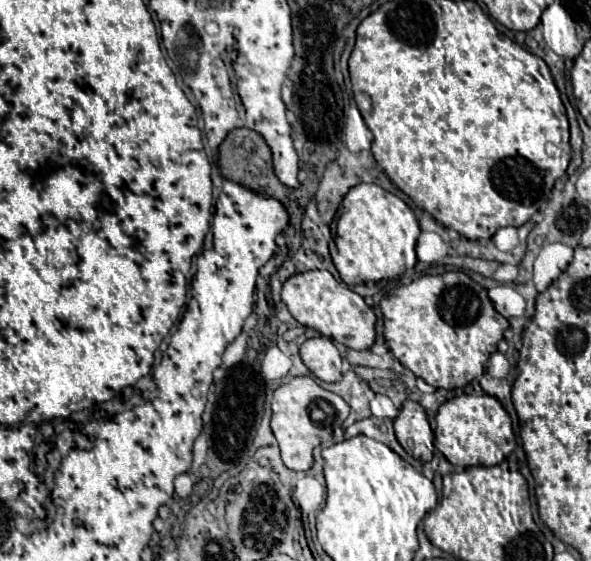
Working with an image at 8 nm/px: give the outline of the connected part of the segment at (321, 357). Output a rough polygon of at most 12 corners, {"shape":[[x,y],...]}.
{"shape":[[328,337],[306,339],[300,357],[314,377],[342,379],[342,355]]}

